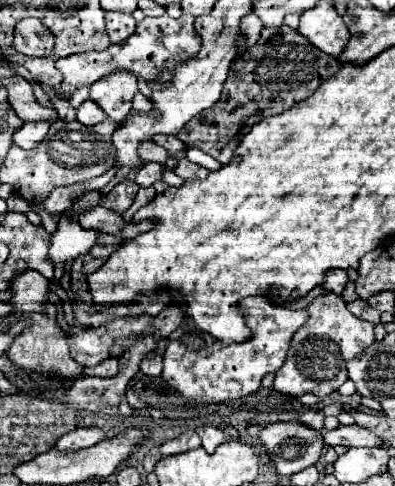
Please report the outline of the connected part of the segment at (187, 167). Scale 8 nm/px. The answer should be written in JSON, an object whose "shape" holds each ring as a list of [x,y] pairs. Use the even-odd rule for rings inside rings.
{"shape":[[[182,158],[182,160],[178,160],[178,164],[176,164],[174,172],[176,172],[176,174],[182,178],[182,180],[188,180],[188,178],[206,178],[206,176],[210,174],[210,170],[202,168],[200,164],[194,164],[194,162],[190,162],[188,158]]]}

